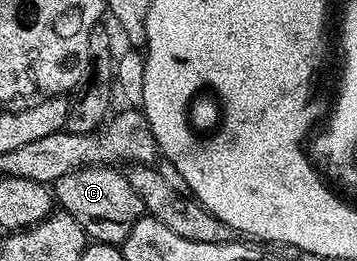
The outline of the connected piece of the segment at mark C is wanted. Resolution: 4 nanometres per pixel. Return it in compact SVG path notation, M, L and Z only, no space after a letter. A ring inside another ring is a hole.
M112 165L79 167L66 173L54 184L54 199L78 221L78 225L82 225L85 236L98 243L122 245L133 223L145 214L142 197L134 193L134 185L130 185L127 174Z

